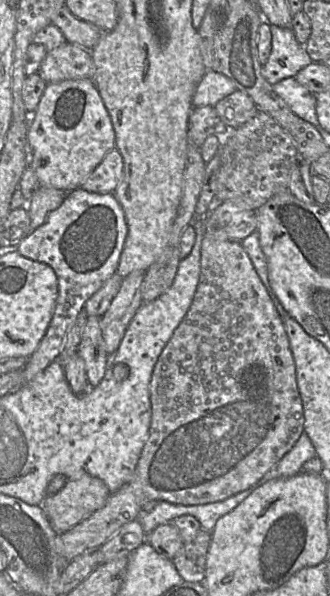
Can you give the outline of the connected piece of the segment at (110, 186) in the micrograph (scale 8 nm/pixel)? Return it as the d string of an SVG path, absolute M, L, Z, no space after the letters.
M114 148L80 186L92 193L114 193L123 177L124 162L120 152Z

